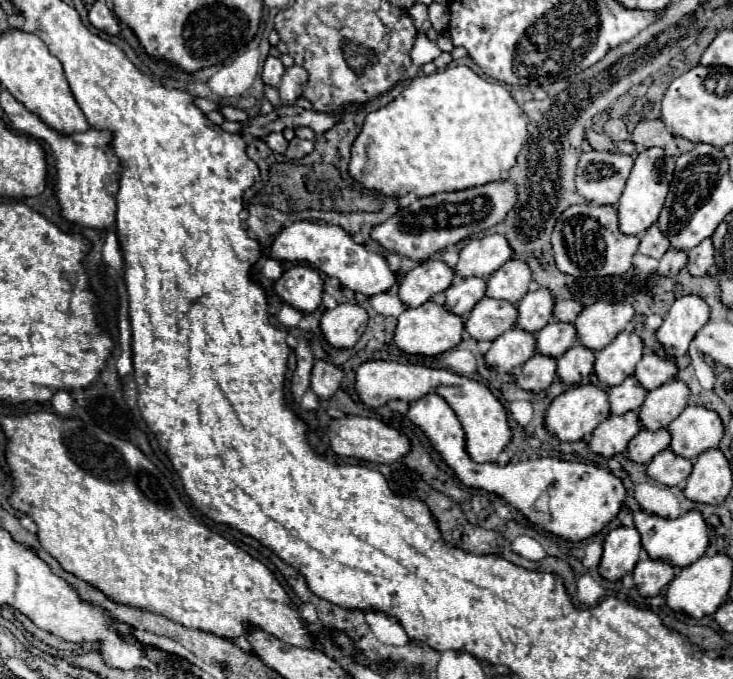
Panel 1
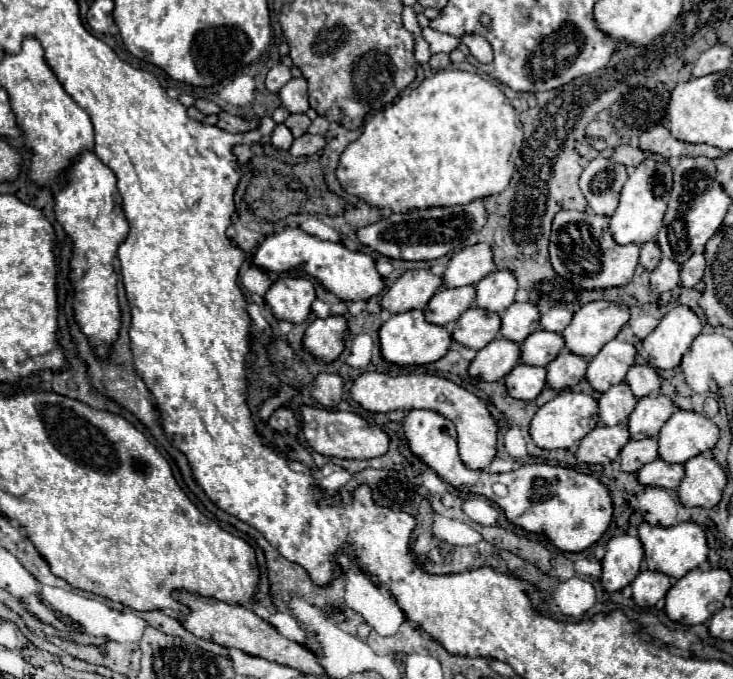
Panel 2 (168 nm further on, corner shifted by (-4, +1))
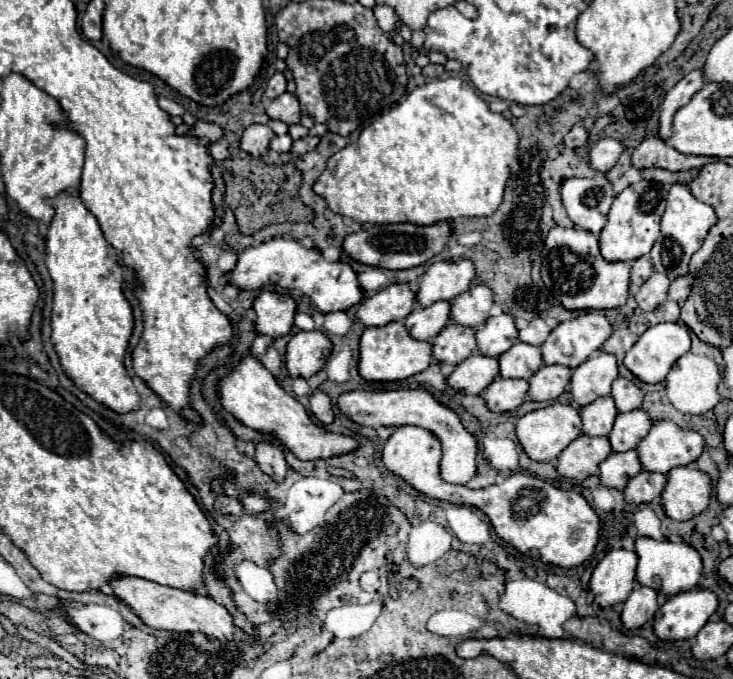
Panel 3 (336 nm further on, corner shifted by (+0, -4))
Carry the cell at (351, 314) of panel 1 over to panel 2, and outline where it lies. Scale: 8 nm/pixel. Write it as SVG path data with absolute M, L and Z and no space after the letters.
M327 316L315 318L305 332L303 346L325 362L333 362L345 350L347 342L347 318L345 316Z

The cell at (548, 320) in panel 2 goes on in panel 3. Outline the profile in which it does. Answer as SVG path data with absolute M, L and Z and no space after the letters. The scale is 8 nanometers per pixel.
M537 317L537 319L529 321L529 325L525 329L519 331L519 341L529 343L529 345L541 345L549 333L551 333L551 327L547 325L547 321Z

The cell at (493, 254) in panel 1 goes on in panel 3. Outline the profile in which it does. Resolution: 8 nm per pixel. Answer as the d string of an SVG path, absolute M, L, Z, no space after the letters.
M469 259L431 263L419 277L419 289L415 293L417 303L421 307L429 307L437 301L451 301L469 289L473 277L475 269Z

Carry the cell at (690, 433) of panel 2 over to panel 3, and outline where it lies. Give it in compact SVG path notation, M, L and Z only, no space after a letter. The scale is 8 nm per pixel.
M659 421L637 445L637 455L645 471L667 475L673 467L697 461L703 445L705 443L699 433L685 431L673 421Z

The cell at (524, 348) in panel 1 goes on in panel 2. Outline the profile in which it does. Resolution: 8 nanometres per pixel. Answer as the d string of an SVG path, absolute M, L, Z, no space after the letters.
M497 336L485 348L481 348L475 360L469 366L469 374L473 378L483 378L487 382L501 380L513 370L521 360L521 346L517 342L509 342L507 338Z

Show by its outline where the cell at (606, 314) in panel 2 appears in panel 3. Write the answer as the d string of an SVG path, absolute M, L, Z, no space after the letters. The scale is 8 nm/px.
M585 311L575 319L569 319L565 323L559 323L551 333L549 339L541 345L541 357L545 365L565 365L569 369L575 369L581 365L593 351L601 349L601 345L609 339L611 335L611 323L601 311Z

